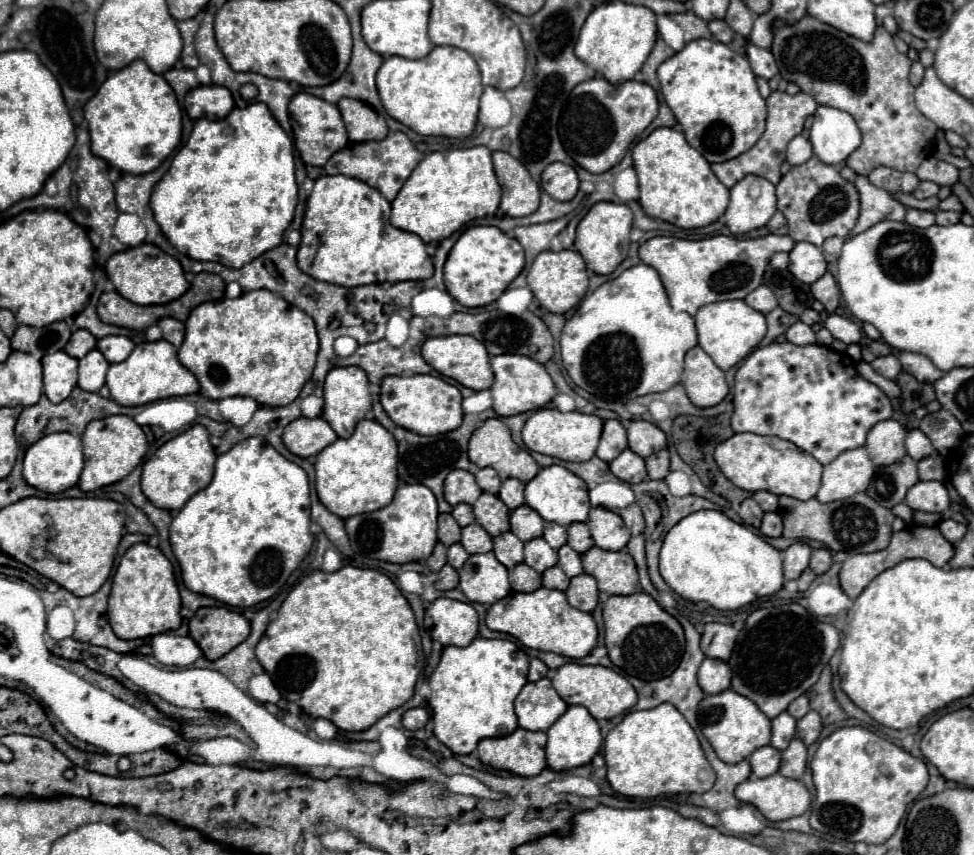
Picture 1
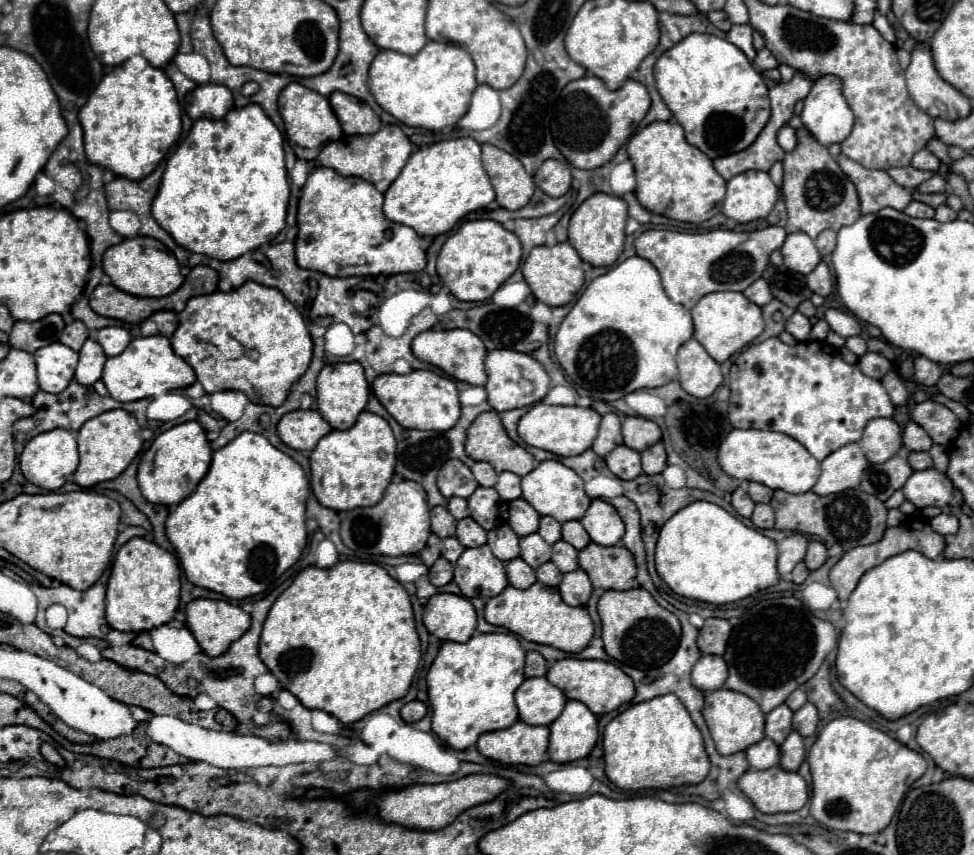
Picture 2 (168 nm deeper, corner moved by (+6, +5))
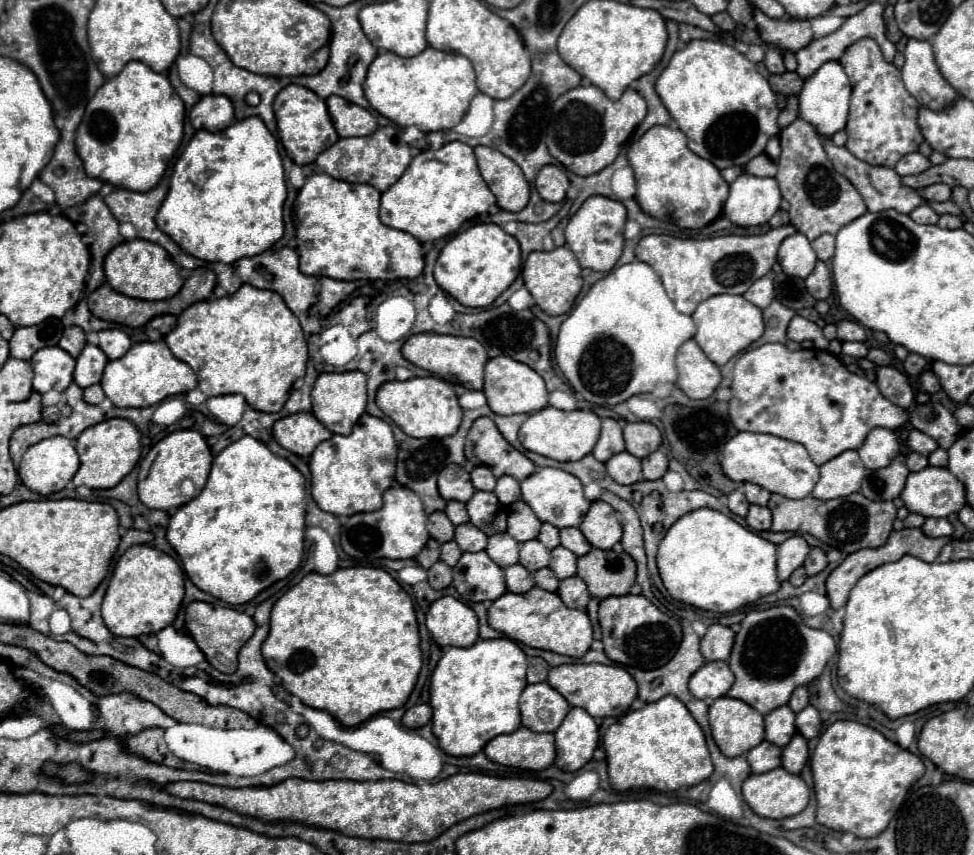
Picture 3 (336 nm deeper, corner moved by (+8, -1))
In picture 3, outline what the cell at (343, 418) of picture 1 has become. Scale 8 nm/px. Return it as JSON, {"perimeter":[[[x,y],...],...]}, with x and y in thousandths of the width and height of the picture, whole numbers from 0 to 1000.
{"perimeter":[[[355,434],[355,436],[331,436],[320,455],[320,483],[324,490],[335,497],[341,506],[359,509],[363,495],[376,481],[376,439],[372,434]]]}

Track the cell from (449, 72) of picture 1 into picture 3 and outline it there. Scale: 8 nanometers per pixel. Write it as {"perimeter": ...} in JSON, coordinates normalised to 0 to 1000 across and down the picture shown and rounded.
{"perimeter":[[[437,55],[431,64],[419,69],[400,60],[390,62],[378,78],[374,109],[378,120],[407,146],[427,146],[431,153],[444,156],[470,146],[480,130],[483,118],[491,109],[491,102],[487,78],[476,64]]]}

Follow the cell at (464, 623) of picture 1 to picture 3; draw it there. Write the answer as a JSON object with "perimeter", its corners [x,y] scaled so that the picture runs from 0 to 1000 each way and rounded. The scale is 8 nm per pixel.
{"perimeter":[[[452,698],[441,708],[437,733],[452,757],[483,757],[491,750],[489,717],[466,698]]]}

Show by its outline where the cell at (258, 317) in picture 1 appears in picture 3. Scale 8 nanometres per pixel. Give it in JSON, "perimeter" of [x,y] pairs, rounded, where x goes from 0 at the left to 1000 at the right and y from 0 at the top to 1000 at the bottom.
{"perimeter":[[[248,333],[240,345],[232,345],[228,350],[216,347],[195,357],[183,371],[181,385],[175,387],[168,399],[179,418],[197,429],[203,441],[203,455],[211,464],[244,460],[259,478],[273,483],[285,483],[292,476],[302,448],[312,441],[316,421],[314,396],[304,368],[294,359],[285,343],[269,340],[259,333]]]}

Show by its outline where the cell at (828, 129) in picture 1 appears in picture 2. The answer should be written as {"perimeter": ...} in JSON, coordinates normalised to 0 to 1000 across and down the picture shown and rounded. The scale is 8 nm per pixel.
{"perimeter":[[[844,88],[836,95],[821,132],[823,144],[844,170],[864,167],[877,149],[877,135],[864,111],[864,95],[858,88]]]}

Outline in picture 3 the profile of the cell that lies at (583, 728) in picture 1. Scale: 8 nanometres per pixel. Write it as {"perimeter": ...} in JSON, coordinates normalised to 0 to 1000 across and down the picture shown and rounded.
{"perimeter":[[[587,827],[569,855],[571,862],[571,890],[569,895],[577,902],[593,902],[608,888],[614,874],[616,857],[612,843],[595,827]]]}

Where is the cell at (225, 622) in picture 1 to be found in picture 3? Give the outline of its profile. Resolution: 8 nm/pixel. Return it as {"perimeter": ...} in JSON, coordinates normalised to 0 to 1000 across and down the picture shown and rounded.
{"perimeter":[[[199,703],[191,710],[191,736],[193,736],[193,740],[203,752],[205,761],[211,766],[211,773],[228,787],[240,787],[242,785],[244,759],[259,745],[261,733],[263,731],[261,731],[259,722],[255,722],[252,716],[232,706]]]}

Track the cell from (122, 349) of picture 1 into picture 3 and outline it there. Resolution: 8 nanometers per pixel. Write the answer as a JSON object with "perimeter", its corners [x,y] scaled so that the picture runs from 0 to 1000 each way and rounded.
{"perimeter":[[[109,385],[109,387],[103,387],[101,392],[103,392],[103,404],[101,406],[109,413],[109,418],[113,422],[123,420],[125,415],[129,415],[129,411],[136,404],[133,394],[123,385]]]}

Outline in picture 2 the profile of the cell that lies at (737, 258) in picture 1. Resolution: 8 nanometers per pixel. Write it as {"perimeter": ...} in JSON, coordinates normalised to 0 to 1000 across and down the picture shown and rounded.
{"perimeter":[[[791,263],[772,273],[756,273],[747,268],[733,268],[727,273],[696,273],[665,268],[651,282],[653,297],[665,303],[678,319],[684,345],[710,361],[723,345],[733,340],[764,340],[776,329],[791,305],[791,296],[801,291],[807,280],[805,265]]]}

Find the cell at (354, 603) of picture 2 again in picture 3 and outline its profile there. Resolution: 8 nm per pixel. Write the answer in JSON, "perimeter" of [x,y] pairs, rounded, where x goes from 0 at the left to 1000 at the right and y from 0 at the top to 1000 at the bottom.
{"perimeter":[[[357,663],[343,668],[343,673],[316,670],[279,710],[277,740],[269,752],[269,766],[296,811],[304,813],[316,827],[337,832],[353,850],[366,850],[382,836],[413,827],[433,780],[423,701],[398,668],[386,663]]]}

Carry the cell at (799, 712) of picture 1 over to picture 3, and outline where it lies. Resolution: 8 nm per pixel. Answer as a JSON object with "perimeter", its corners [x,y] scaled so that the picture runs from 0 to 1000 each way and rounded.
{"perimeter":[[[819,804],[819,806],[815,808],[815,813],[811,815],[809,827],[811,827],[815,834],[819,834],[819,832],[823,832],[828,825],[830,825],[830,808],[828,808],[828,804]]]}

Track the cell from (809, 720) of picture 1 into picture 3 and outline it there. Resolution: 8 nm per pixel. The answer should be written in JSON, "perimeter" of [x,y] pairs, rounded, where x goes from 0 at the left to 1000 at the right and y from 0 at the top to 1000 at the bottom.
{"perimeter":[[[830,825],[828,829],[823,829],[823,832],[817,836],[817,850],[819,850],[819,855],[821,855],[821,860],[823,860],[825,864],[838,862],[838,860],[842,857],[842,850],[844,850],[844,843],[842,843],[840,832],[838,832],[834,825]]]}

